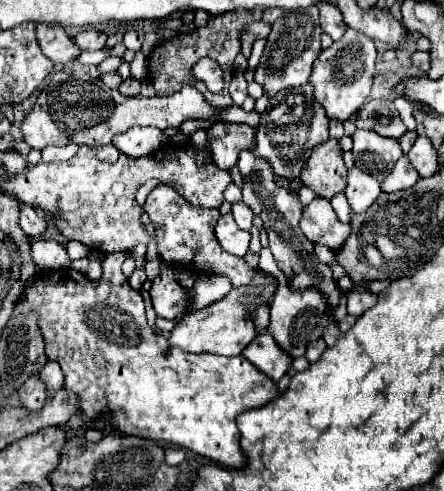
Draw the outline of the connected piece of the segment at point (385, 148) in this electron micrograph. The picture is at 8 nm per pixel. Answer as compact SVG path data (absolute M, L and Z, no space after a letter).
M356 129L352 133L352 157L358 169L384 181L394 163L402 157L402 149L396 139L382 137L374 131Z

